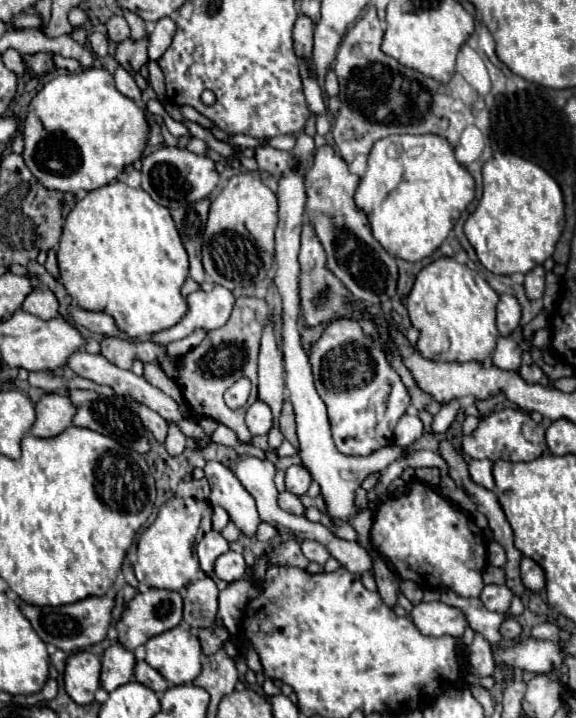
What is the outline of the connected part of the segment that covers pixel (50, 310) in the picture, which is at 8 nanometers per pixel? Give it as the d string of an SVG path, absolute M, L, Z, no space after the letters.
M35 287L35 289L25 297L21 309L23 309L25 313L31 313L31 315L35 315L35 317L39 317L39 319L45 319L45 321L59 315L59 303L57 303L53 291L43 289L43 287Z

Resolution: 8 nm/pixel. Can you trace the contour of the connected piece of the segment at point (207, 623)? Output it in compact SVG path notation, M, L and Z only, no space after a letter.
M211 577L193 581L187 587L183 619L195 629L211 627L217 615L217 595L219 595L219 589Z

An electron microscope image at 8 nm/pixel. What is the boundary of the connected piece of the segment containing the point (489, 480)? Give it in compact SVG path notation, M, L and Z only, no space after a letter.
M481 459L481 461L471 461L469 463L469 473L471 479L477 485L483 485L485 489L495 491L495 481L493 481L493 461L489 459Z

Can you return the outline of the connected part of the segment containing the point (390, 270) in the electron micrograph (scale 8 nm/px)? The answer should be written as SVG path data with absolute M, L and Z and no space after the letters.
M323 145L311 169L305 173L307 187L307 221L315 227L321 245L327 251L329 269L345 283L355 299L367 305L381 305L397 293L397 263L371 235L369 219L355 205L353 195L359 185L359 177L351 175L347 163L335 155L329 145Z

